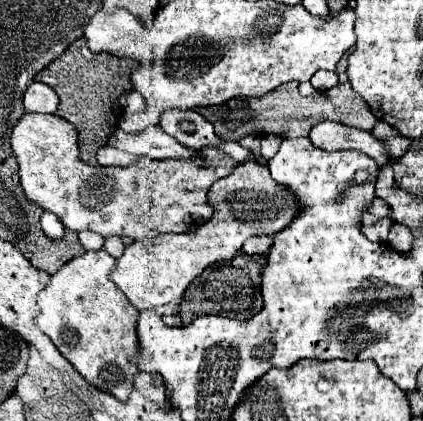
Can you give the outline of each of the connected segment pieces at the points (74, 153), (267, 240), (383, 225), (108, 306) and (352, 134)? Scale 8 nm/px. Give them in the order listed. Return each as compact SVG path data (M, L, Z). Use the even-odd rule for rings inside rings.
M24 114L16 126L12 128L12 152L18 160L20 182L26 192L26 198L40 208L54 212L68 230L82 232L92 230L104 238L108 236L128 236L132 240L142 240L146 236L158 236L164 232L186 232L188 226L202 224L210 218L212 208L208 206L206 192L208 188L228 176L236 162L220 156L220 152L204 150L202 156L208 156L212 164L208 168L200 168L200 164L184 164L176 160L148 160L142 158L138 164L120 168L120 166L90 166L80 160L78 150L78 130L56 114Z
M252 236L244 242L242 250L246 254L266 254L268 252L268 244L272 244L272 236Z
M366 212L360 220L360 226L362 226L362 232L368 240L372 242L386 242L386 236L388 236L388 230L392 226L392 220L388 218L376 218L374 214Z
M106 250L86 252L64 264L38 294L40 316L36 326L50 336L56 348L76 370L96 388L112 392L118 400L126 400L134 390L134 376L138 364L128 356L136 354L136 322L140 310L112 282L110 274L116 268L116 260Z
M320 122L310 130L310 140L314 146L334 152L334 150L358 150L372 156L378 166L386 164L386 148L366 130L350 128L336 122Z

